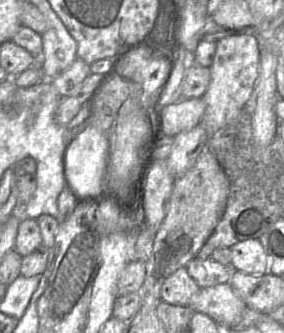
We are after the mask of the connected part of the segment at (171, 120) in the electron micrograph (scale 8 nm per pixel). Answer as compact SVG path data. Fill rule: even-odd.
M200 98L180 99L161 108L161 119L165 136L175 137L198 125L205 111L205 103Z

